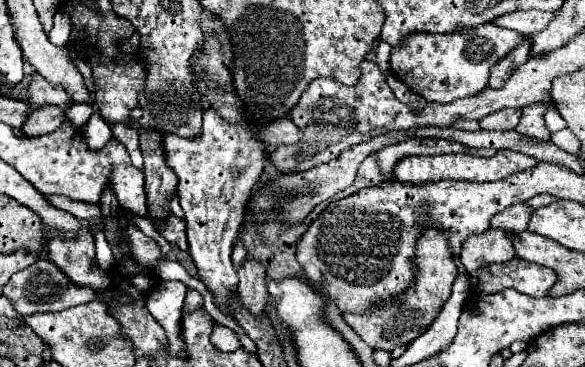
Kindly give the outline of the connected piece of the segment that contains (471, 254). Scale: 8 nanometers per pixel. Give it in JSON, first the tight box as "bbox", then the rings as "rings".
{"bbox":[460,228,514,274],"rings":[[[490,228],[488,232],[470,236],[462,244],[460,260],[468,274],[488,266],[488,264],[504,264],[514,258],[514,246],[512,246],[512,234],[506,234],[504,230]]]}

